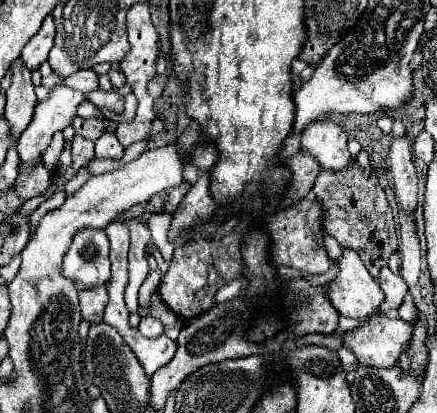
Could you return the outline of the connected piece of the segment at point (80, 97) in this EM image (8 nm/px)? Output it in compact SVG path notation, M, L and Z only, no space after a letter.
M60 85L60 87L54 87L54 89L50 91L48 99L40 101L40 105L38 105L36 111L34 111L32 123L26 127L26 131L22 133L22 137L20 137L20 141L18 141L18 153L20 153L20 161L22 161L22 169L24 169L22 175L30 175L30 173L32 173L32 169L38 165L38 161L40 161L42 155L44 155L44 151L48 149L48 145L50 145L50 141L52 141L52 135L54 135L56 131L62 131L64 127L70 125L70 121L74 119L74 109L76 109L76 105L82 103L84 99L86 99L84 93Z

